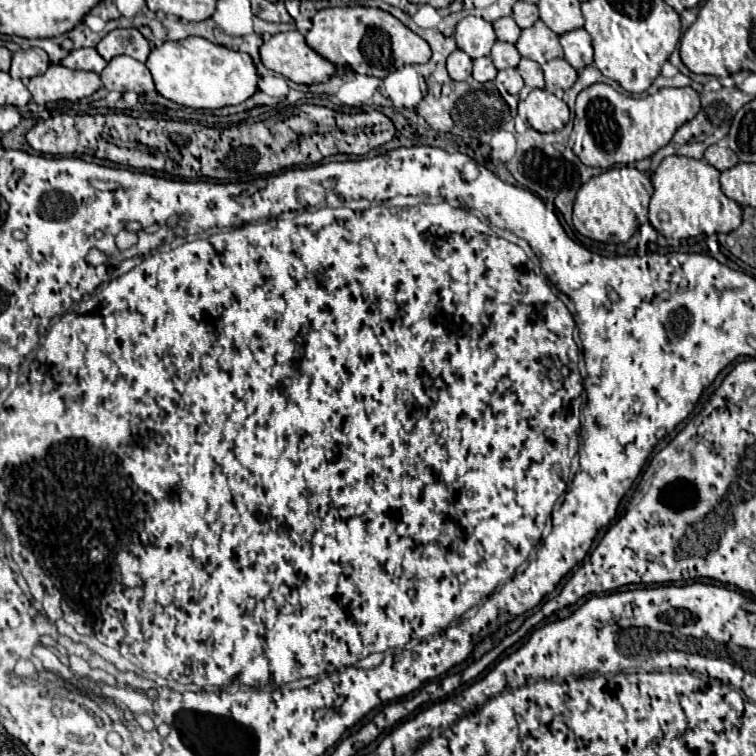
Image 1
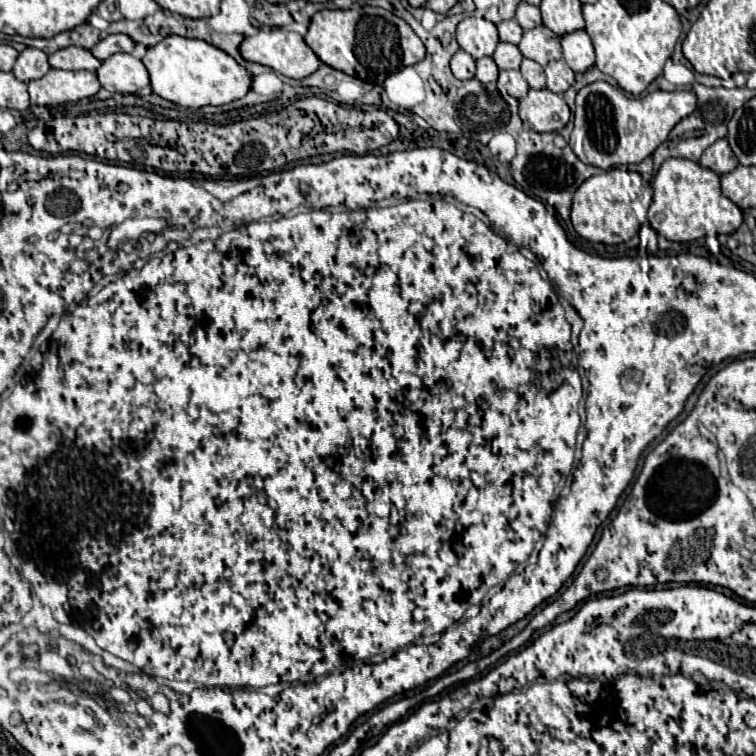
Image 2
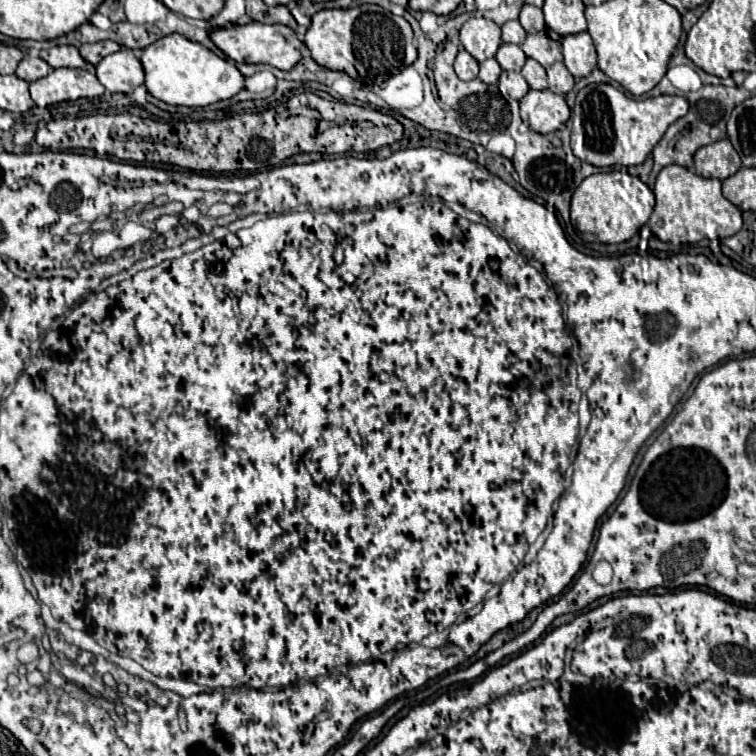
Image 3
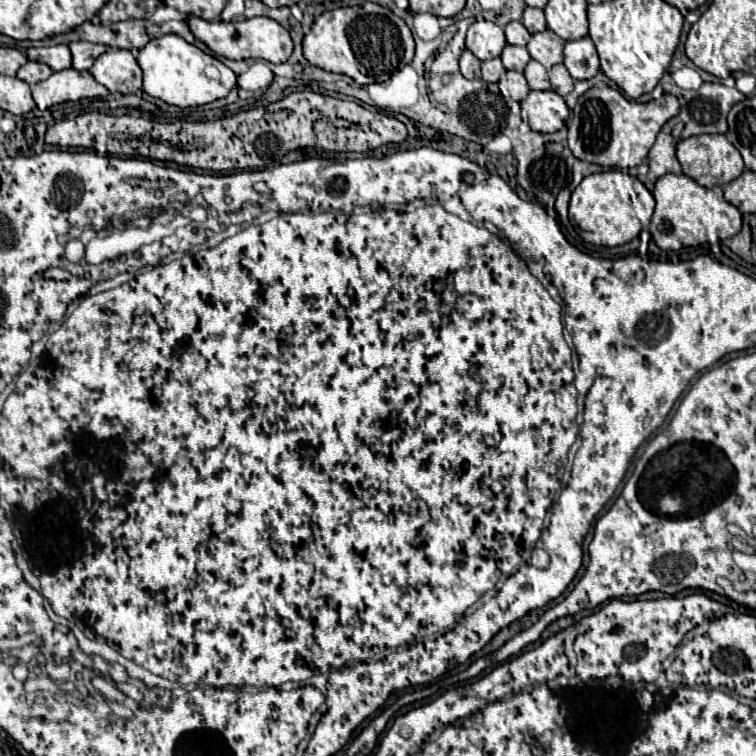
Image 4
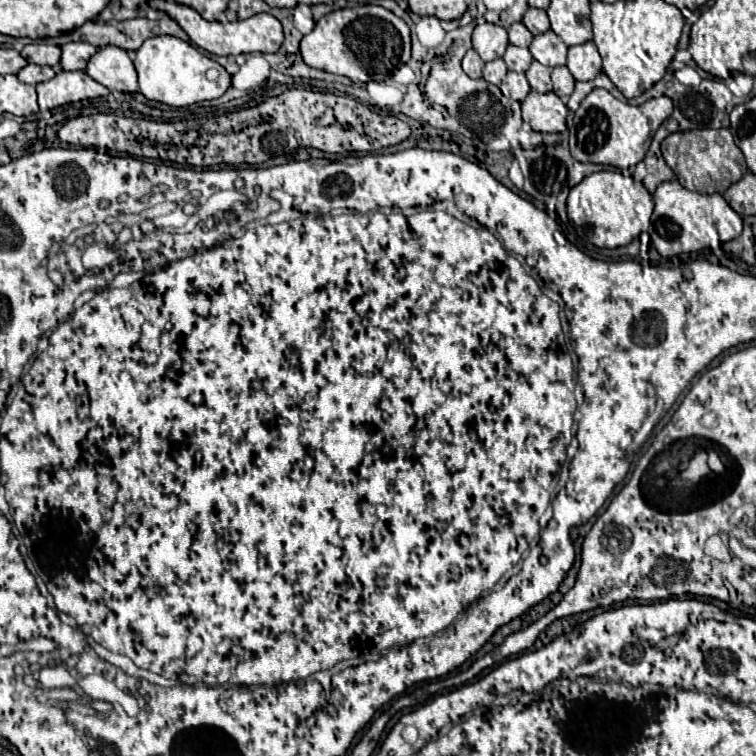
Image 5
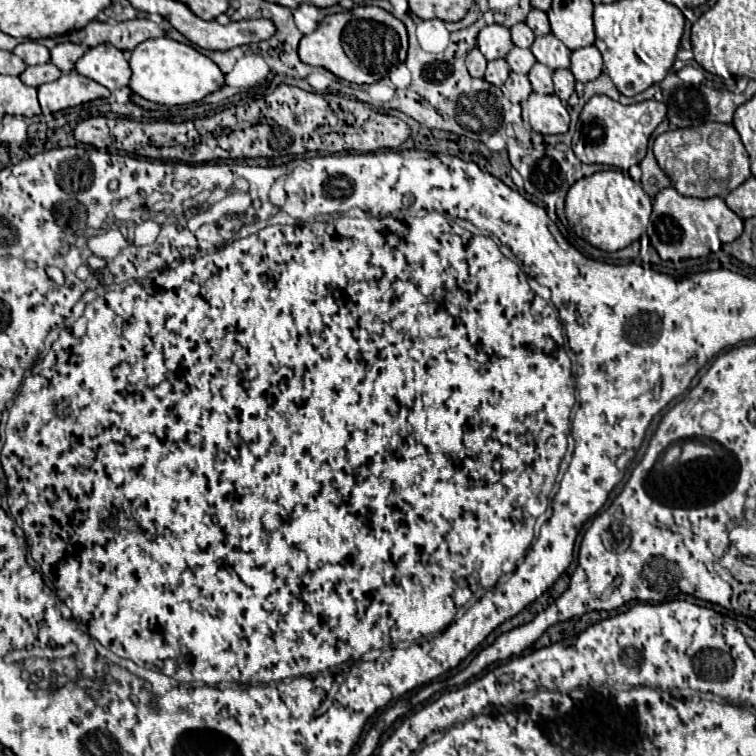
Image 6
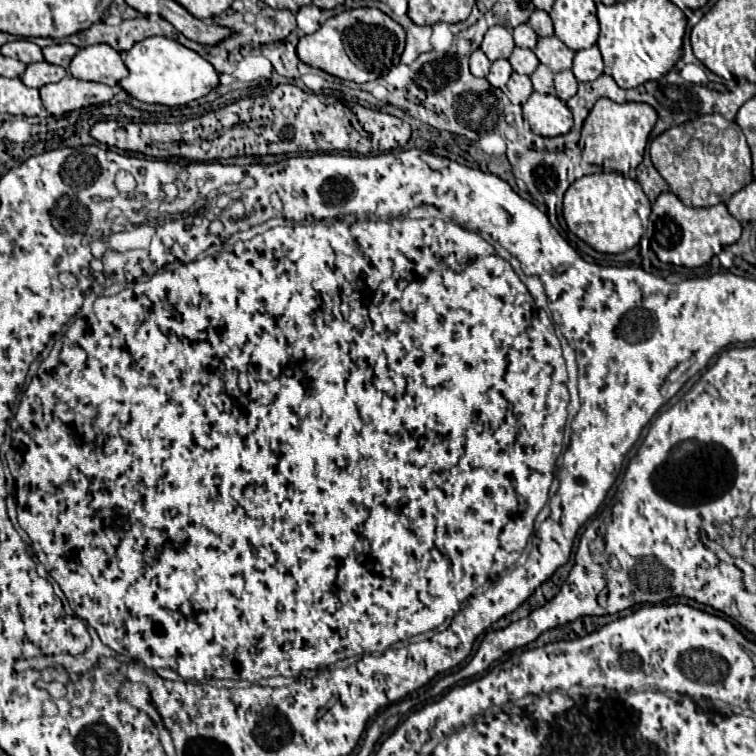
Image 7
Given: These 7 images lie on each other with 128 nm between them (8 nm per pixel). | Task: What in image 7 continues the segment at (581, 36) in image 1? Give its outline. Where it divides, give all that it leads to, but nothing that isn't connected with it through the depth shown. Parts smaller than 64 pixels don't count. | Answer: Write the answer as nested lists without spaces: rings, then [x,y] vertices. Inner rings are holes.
[[[598,46],[576,52],[572,72],[578,82],[592,82],[602,74],[602,70],[604,70],[604,62],[602,62]]]

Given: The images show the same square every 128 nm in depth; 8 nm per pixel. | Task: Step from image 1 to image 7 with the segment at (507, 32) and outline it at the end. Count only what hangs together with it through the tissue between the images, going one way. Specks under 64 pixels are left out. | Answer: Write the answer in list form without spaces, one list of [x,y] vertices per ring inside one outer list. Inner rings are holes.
[[[520,24],[520,26],[514,28],[514,42],[520,48],[530,48],[532,50],[536,46],[536,42],[538,42],[538,36],[528,24]]]

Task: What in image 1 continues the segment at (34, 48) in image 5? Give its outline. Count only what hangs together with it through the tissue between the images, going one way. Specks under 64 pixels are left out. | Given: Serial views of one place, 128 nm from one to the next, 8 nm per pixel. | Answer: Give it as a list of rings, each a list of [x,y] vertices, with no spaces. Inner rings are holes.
[[[78,48],[72,50],[66,58],[62,58],[60,64],[72,70],[92,70],[98,74],[104,70],[106,60],[96,52],[96,48]]]

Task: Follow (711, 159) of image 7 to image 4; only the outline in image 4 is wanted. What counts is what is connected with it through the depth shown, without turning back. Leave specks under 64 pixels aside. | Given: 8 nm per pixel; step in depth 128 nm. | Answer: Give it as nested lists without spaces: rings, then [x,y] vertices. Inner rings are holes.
[[[698,134],[684,138],[676,144],[676,158],[682,164],[682,172],[704,188],[726,186],[744,172],[744,162],[740,152],[732,146],[732,142],[724,134]]]

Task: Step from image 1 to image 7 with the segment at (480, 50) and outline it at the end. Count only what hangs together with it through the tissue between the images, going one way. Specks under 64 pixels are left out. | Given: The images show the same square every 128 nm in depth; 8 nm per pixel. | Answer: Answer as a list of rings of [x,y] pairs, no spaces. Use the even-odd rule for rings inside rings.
[[[492,26],[482,42],[482,50],[484,54],[494,62],[498,58],[508,58],[512,54],[514,48],[514,38],[512,32],[504,26]]]

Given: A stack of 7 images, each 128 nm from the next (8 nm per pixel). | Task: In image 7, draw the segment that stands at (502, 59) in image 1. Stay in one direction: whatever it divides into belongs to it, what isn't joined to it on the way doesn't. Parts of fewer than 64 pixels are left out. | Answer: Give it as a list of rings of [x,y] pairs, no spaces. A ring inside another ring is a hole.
[[[518,46],[514,48],[514,52],[508,60],[518,74],[532,74],[536,70],[536,66],[540,64],[540,60],[536,58],[536,54],[532,50],[524,50],[524,48],[518,48]]]

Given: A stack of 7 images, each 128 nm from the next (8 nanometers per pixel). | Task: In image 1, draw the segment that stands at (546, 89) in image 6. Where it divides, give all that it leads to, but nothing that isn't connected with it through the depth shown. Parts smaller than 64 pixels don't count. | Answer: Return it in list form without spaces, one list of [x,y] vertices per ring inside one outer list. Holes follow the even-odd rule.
[[[522,58],[516,70],[520,72],[520,76],[524,78],[524,82],[526,82],[528,88],[544,88],[544,74],[542,74],[542,68],[540,68],[540,64],[536,64],[534,60]]]

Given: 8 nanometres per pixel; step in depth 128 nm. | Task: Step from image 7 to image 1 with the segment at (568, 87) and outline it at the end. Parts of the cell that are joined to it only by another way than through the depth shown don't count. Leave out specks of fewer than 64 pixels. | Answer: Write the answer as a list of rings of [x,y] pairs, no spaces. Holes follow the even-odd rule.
[[[550,60],[542,66],[548,92],[564,92],[576,82],[576,70],[566,60]]]

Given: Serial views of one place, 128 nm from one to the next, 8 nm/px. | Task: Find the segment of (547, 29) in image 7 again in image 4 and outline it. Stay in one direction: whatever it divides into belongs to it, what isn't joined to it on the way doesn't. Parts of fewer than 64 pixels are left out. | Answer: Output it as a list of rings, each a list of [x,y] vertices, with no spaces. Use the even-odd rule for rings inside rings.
[[[526,8],[524,16],[522,16],[522,24],[526,26],[526,30],[530,34],[536,34],[536,32],[542,32],[548,28],[544,12],[540,8]]]

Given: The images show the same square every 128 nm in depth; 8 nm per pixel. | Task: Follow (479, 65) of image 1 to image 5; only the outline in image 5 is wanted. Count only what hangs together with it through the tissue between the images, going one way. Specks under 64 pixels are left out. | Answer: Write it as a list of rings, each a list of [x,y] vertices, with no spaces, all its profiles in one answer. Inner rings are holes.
[[[496,58],[492,62],[486,62],[486,68],[484,68],[484,80],[486,82],[500,84],[504,76],[506,76],[506,64],[504,64],[502,58]]]

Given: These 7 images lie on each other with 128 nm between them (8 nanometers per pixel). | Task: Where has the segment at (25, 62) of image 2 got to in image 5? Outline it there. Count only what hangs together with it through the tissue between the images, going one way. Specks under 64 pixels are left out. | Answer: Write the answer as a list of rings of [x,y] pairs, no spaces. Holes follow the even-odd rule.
[[[28,64],[26,68],[22,68],[18,72],[18,80],[20,82],[26,82],[30,86],[36,86],[40,82],[46,82],[46,80],[50,80],[54,76],[56,76],[56,72],[50,66],[38,66],[38,64]]]

